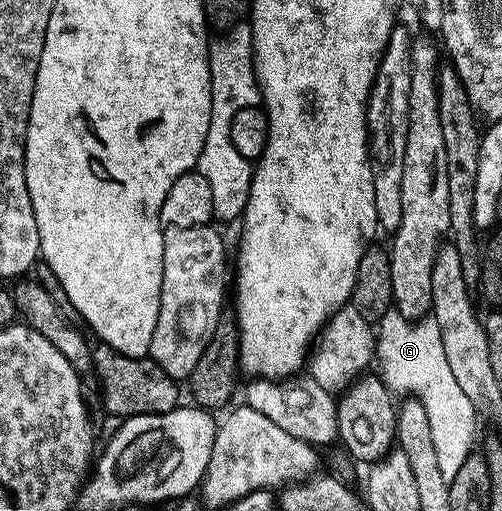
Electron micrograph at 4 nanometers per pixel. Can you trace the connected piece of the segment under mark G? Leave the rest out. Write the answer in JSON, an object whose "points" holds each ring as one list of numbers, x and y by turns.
{"points":[[389,311,378,323,375,355,378,362,380,358,378,372,388,391,393,394,404,392,402,394,415,397,426,408,435,453,438,454,438,470,451,482,468,456,473,455,472,443,476,440,478,417,470,398,466,398,462,386,458,386,450,362,446,362,438,322,431,318,413,322,400,312]]}

